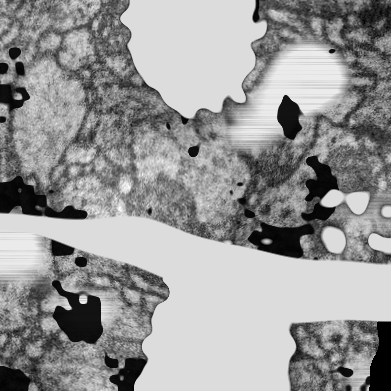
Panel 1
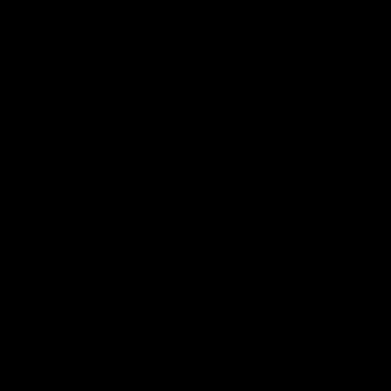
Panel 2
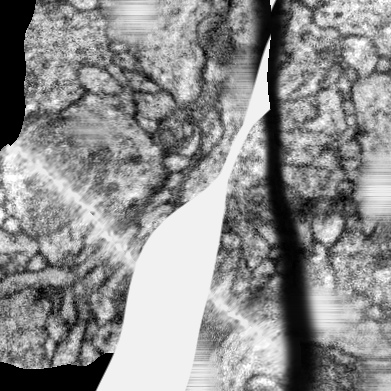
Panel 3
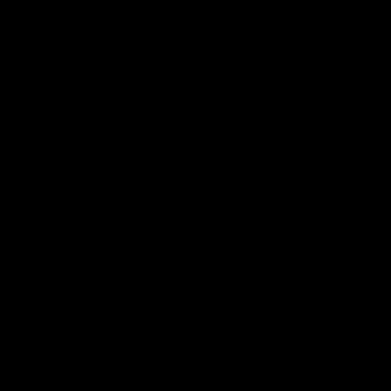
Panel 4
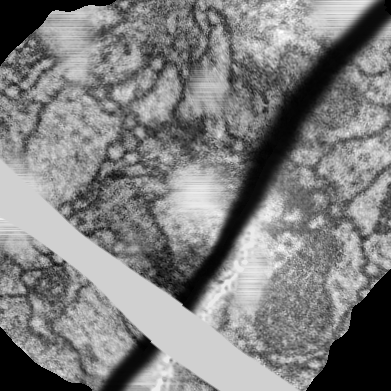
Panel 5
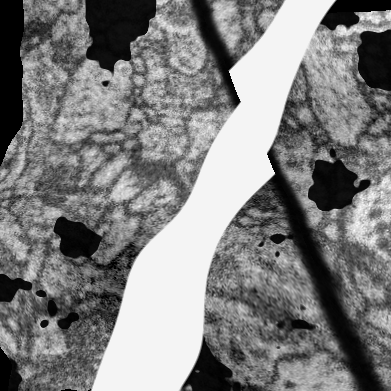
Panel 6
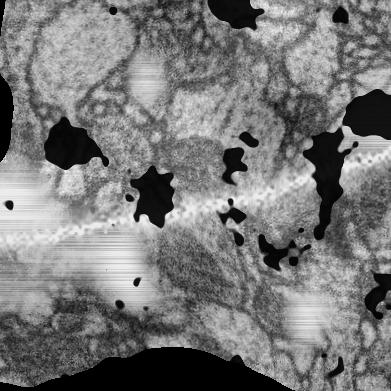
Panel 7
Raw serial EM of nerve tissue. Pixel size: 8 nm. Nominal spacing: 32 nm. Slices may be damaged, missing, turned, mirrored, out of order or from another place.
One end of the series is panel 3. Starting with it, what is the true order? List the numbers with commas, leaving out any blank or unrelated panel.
3, 6, 5, 7, 1

